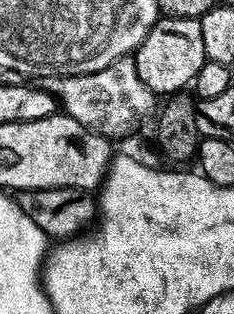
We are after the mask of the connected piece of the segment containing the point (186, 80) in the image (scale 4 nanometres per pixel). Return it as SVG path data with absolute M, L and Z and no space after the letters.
M159 18L138 46L138 50L133 52L132 58L140 81L144 81L144 85L148 85L155 96L169 97L189 88L208 61L198 20Z

